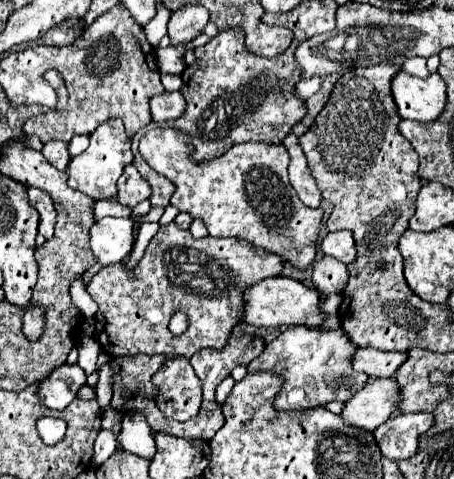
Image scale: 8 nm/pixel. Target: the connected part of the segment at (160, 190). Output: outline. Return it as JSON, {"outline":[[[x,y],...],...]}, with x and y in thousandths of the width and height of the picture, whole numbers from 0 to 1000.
{"outline":[[[319,263],[315,271],[306,271],[306,276],[293,284],[293,326],[297,326],[293,342],[297,342],[297,351],[319,367],[319,376],[324,376],[324,380],[333,384],[333,392],[337,392],[337,405],[333,405],[333,413],[328,413],[333,430],[355,430],[355,434],[363,434],[363,430],[372,430],[377,401],[385,401],[385,384],[377,384],[377,376],[368,376],[363,367],[350,367],[350,363],[315,334],[315,326],[306,322],[302,305],[306,305],[311,284],[315,284],[324,271],[333,271],[333,267]]]}

